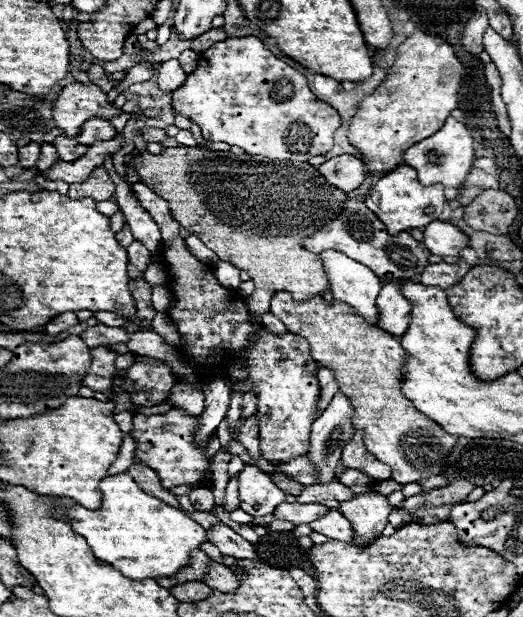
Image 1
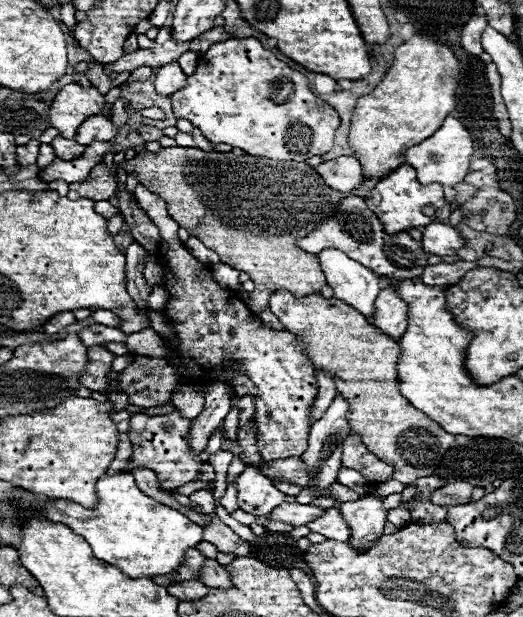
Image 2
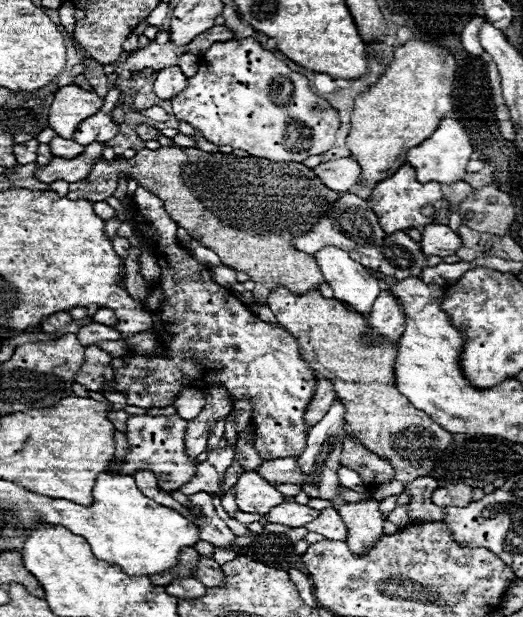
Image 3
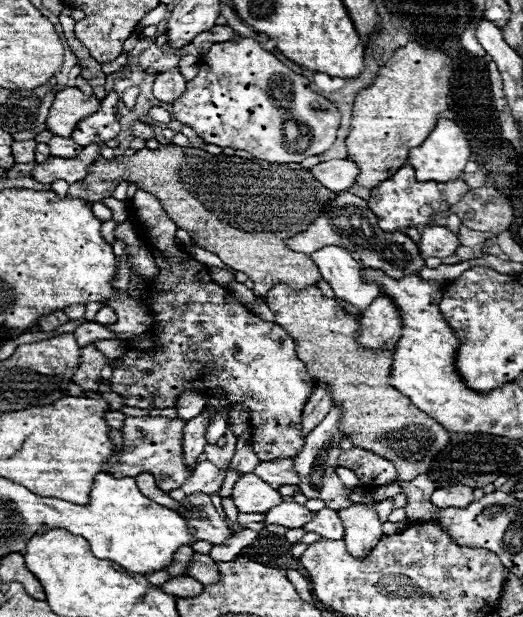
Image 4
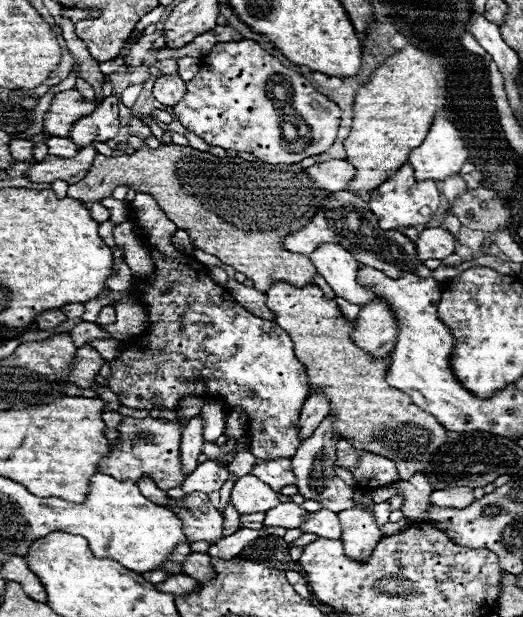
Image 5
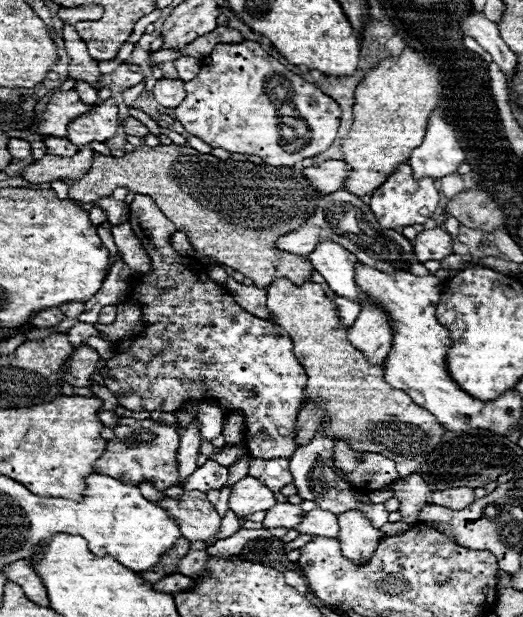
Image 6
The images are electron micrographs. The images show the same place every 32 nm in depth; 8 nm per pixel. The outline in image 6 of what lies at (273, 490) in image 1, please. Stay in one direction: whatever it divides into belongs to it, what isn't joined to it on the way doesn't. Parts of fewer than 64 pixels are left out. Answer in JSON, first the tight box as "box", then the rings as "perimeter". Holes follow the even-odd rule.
{"box":[228,476,278,518],"perimeter":[[[246,476],[234,484],[228,504],[230,510],[238,514],[238,518],[244,518],[254,512],[272,508],[272,504],[278,504],[278,500],[274,498],[274,492],[268,486],[260,484],[260,480]]]}

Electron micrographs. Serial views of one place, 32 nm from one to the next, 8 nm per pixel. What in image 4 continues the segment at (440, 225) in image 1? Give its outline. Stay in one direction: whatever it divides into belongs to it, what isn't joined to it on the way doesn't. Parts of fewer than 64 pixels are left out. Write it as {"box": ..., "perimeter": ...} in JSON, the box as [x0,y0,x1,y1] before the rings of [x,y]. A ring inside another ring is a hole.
{"box":[418,226,460,258],"perimeter":[[[426,226],[418,246],[420,246],[422,258],[432,258],[432,256],[446,258],[456,252],[456,248],[460,246],[460,240],[446,226]]]}

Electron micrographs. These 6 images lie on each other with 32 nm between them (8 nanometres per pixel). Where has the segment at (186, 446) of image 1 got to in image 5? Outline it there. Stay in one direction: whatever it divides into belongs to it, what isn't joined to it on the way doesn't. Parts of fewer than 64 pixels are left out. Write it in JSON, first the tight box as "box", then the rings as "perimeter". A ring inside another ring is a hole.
{"box":[100,418,186,490],"perimeter":[[[124,418],[118,428],[120,444],[112,444],[112,450],[100,462],[100,472],[138,482],[140,476],[152,476],[160,490],[170,490],[182,486],[186,474],[182,472],[180,460],[180,440],[182,440],[182,422],[180,420],[164,420],[164,418]]]}

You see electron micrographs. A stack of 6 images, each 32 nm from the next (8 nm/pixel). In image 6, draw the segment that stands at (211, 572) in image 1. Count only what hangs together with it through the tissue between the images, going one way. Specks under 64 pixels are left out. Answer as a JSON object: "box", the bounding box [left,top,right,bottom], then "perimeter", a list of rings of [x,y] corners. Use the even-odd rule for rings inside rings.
{"box":[178,550,208,578],"perimeter":[[[190,550],[188,556],[184,556],[178,564],[180,574],[190,576],[190,578],[202,578],[206,572],[206,564],[208,564],[208,554],[206,552],[198,552],[198,550]]]}

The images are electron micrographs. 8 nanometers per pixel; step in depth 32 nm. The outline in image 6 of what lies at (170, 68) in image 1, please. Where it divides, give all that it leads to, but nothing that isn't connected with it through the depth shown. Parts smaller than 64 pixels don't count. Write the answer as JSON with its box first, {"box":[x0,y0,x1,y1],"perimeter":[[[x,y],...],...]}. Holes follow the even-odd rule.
{"box":[154,78,184,108],"perimeter":[[[160,78],[156,80],[154,86],[154,98],[164,106],[164,108],[176,108],[184,100],[184,82],[180,78]]]}

